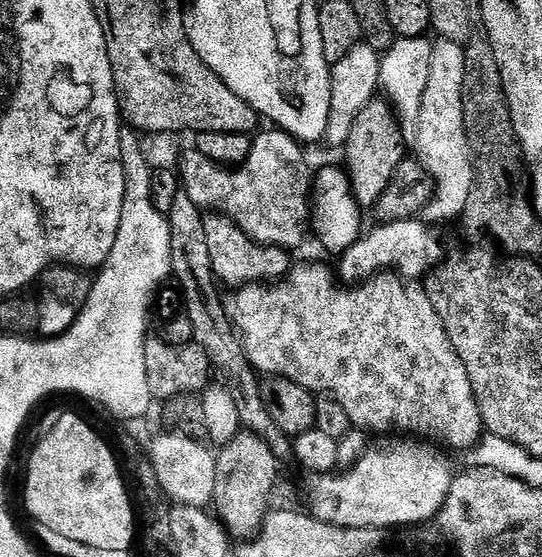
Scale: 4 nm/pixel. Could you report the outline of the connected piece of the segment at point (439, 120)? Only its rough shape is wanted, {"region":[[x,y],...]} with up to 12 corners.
{"region":[[433,44],[415,135],[436,194],[420,218],[453,219],[475,179],[465,132],[465,47]]}

